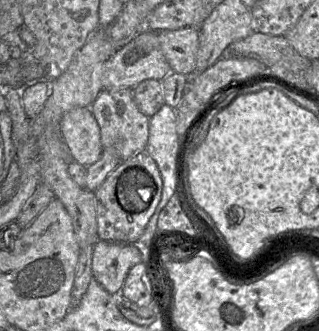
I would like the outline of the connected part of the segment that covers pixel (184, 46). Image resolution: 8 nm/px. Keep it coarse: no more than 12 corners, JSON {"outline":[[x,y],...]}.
{"outline":[[199,29],[159,32],[172,72],[193,75]]}

